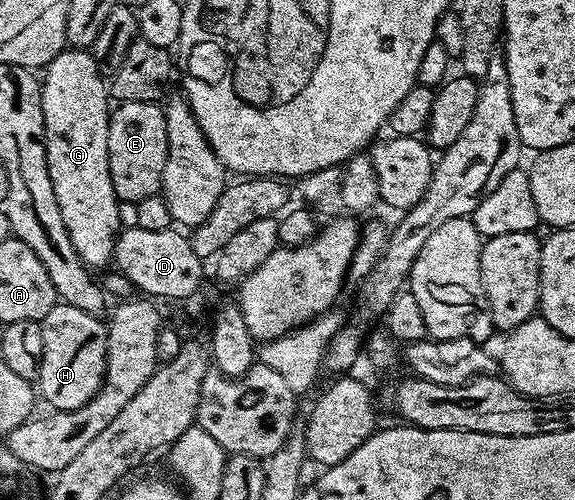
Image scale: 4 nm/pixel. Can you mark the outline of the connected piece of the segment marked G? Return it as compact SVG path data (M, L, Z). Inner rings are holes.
M65 49L53 61L48 63L41 75L41 86L43 88L43 116L45 125L43 126L43 137L47 140L47 168L49 177L53 181L53 193L57 193L57 205L61 209L61 221L65 221L65 229L69 233L69 241L73 241L73 249L81 257L81 261L89 269L103 267L106 263L112 262L115 253L115 242L119 239L121 226L119 224L118 207L120 199L115 196L113 180L110 177L109 157L107 156L107 142L109 141L109 87L105 82L104 76L100 75L99 67L95 63L95 57L87 49Z

